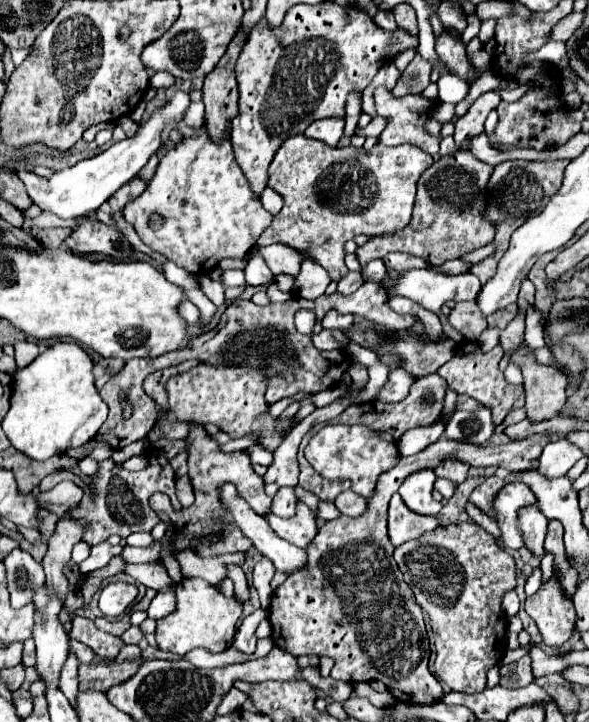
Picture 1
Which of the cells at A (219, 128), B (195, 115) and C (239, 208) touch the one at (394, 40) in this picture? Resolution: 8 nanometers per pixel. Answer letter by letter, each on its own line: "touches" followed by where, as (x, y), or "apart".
A: touches (238, 87)
B: apart
C: touches (241, 168)

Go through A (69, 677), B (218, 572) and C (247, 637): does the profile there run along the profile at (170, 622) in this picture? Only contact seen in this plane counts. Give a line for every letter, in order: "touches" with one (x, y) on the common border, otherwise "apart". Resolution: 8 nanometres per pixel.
A: apart
B: touches (200, 578)
C: touches (234, 636)

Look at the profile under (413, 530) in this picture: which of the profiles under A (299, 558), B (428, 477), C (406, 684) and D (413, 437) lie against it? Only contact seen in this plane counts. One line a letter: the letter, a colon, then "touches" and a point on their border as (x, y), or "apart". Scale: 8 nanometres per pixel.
A: apart
B: touches (413, 510)
C: touches (386, 520)
D: apart

